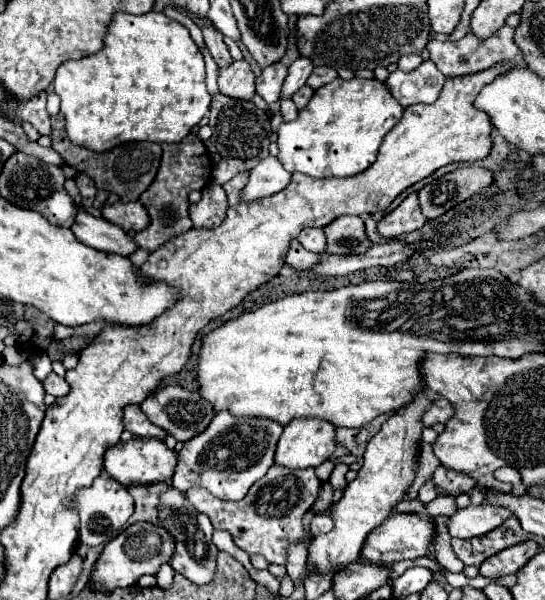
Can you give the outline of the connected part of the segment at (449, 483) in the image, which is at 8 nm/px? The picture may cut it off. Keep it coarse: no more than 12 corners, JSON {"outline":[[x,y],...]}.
{"outline":[[439,466],[433,474],[437,496],[469,494],[473,478]]}

